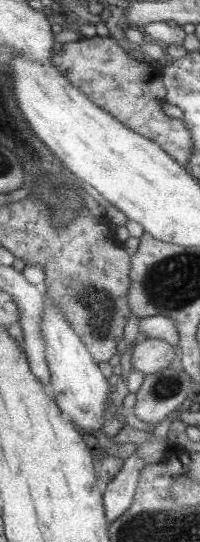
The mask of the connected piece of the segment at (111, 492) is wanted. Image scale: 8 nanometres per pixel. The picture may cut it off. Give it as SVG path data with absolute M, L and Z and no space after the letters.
M133 453L123 460L121 469L109 479L107 485L103 486L103 505L106 508L108 524L129 509L139 470L143 466L145 466L145 461L137 453Z

